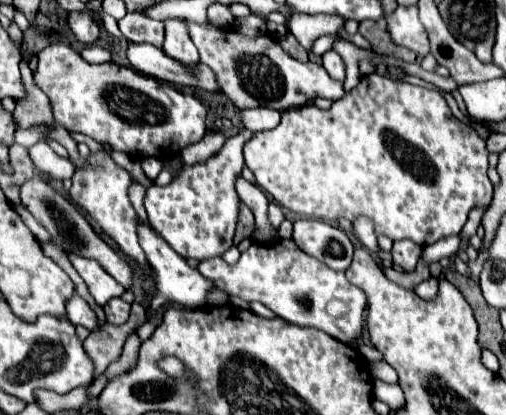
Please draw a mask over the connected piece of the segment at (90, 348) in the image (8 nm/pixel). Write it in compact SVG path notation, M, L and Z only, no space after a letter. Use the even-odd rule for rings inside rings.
M139 302L131 304L131 316L125 324L121 326L111 326L105 324L103 328L99 328L97 332L101 332L99 336L95 332L89 334L89 338L85 340L85 350L89 352L89 356L93 356L93 362L97 364L97 376L113 362L119 358L125 338L145 322L145 308Z

